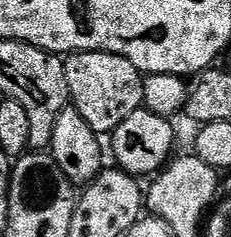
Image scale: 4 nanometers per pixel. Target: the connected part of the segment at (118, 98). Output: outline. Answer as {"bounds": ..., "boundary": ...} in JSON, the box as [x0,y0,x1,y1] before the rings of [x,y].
{"bounds":[65,51,145,137],"boundary":[[[78,51],[65,59],[65,72],[71,106],[99,137],[108,136],[116,127],[123,125],[131,113],[142,110],[145,83],[143,73],[135,69],[131,61],[115,53]]]}

